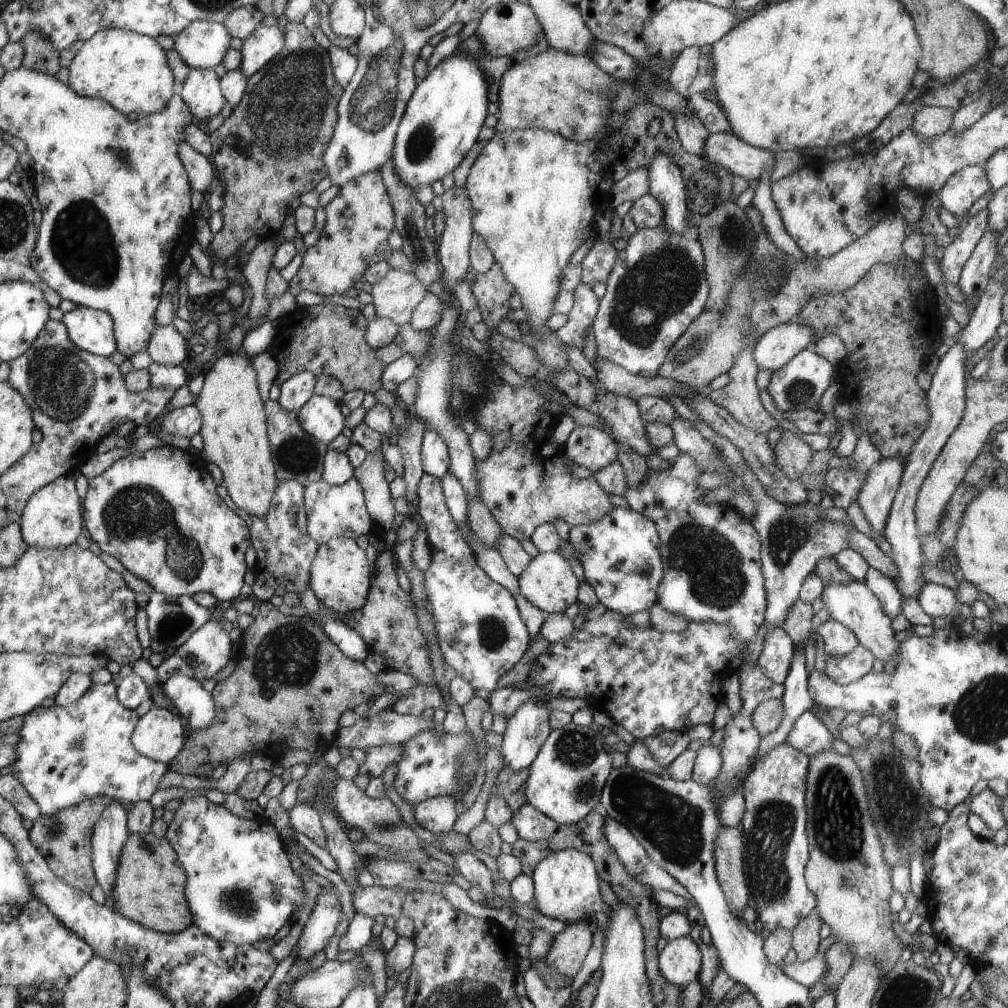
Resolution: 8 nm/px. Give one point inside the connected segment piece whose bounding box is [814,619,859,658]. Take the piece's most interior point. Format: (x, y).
(838, 641)

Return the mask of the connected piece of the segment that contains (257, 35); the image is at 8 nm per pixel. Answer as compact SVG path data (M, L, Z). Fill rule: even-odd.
M259 25L242 46L240 70L244 77L251 78L260 68L264 68L285 46L283 30L280 26Z

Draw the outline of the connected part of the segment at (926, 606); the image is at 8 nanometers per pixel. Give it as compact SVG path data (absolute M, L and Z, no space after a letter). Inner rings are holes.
M926 583L917 598L920 607L932 619L936 617L955 616L959 611L957 594L948 586Z

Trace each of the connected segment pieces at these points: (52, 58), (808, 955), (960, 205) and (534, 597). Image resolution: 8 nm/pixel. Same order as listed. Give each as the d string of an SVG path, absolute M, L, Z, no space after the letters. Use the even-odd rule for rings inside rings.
M29 33L23 40L25 57L21 66L54 77L61 69L59 53L49 39L39 33Z
M813 911L796 925L794 931L791 932L793 939L791 948L796 951L799 962L807 962L818 954L821 941L819 931L822 928L822 924L822 920Z
M968 165L950 176L937 194L942 207L960 218L981 196L990 191L993 189L983 166Z
M557 552L539 553L536 558L532 559L530 564L518 577L520 584L520 594L531 602L536 608L540 609L542 613L548 615L554 613L565 613L565 611L577 601L580 580L576 578L571 565L564 559L561 554Z

